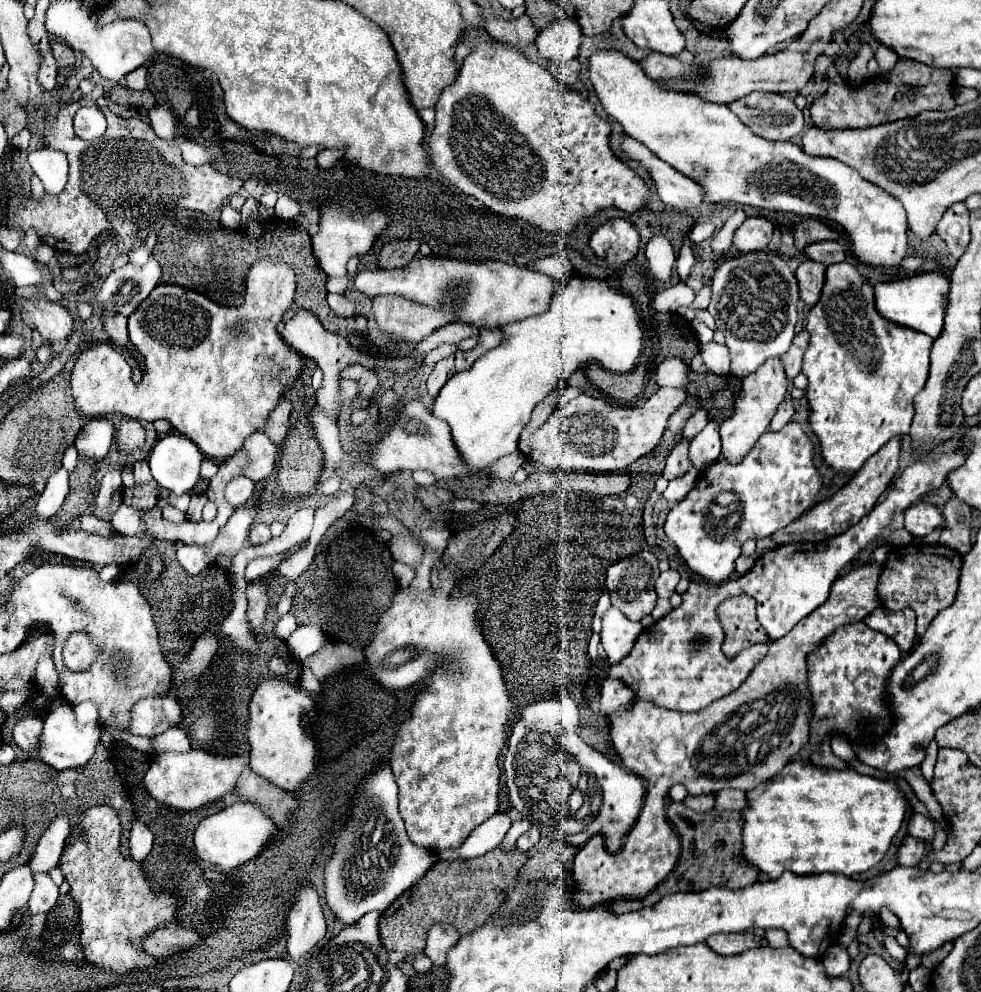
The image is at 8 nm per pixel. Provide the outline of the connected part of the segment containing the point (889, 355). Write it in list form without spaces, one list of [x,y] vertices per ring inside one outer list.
[[[847,262],[831,264],[827,268],[827,280],[825,280],[825,286],[823,286],[821,300],[811,308],[805,328],[811,334],[809,348],[807,348],[805,358],[803,358],[803,374],[809,378],[809,386],[807,386],[805,398],[807,398],[809,410],[811,410],[811,414],[809,414],[811,430],[817,434],[817,438],[821,442],[821,458],[835,472],[857,472],[865,464],[865,460],[871,458],[895,434],[907,434],[909,432],[909,426],[911,426],[911,420],[913,420],[913,396],[917,392],[921,392],[925,382],[927,382],[927,376],[929,376],[929,352],[931,352],[933,340],[927,334],[921,334],[921,332],[915,332],[915,330],[909,330],[909,328],[903,328],[903,326],[895,326],[893,322],[887,322],[883,316],[879,316],[879,312],[875,310],[873,286],[867,284],[867,280],[857,272],[857,266],[847,264]]]

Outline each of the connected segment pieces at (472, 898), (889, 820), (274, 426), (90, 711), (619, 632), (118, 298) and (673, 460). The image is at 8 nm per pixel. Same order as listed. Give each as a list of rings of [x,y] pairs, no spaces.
[[[517,846],[511,852],[501,852],[495,848],[479,858],[469,860],[439,860],[419,884],[403,892],[379,918],[379,936],[383,948],[389,952],[393,964],[405,960],[407,956],[421,954],[425,948],[427,930],[433,924],[447,922],[455,926],[461,934],[477,930],[503,902],[505,890],[513,884],[519,868],[527,862],[527,852],[519,852]]]
[[[789,762],[775,778],[747,792],[747,800],[749,806],[743,810],[743,852],[747,862],[759,866],[771,880],[779,878],[785,870],[797,876],[825,872],[855,876],[875,868],[885,858],[909,806],[903,790],[895,782],[863,776],[851,768],[821,768],[811,762]]]
[[[281,398],[277,408],[271,412],[267,424],[265,424],[265,434],[271,438],[271,442],[281,444],[289,432],[289,412],[291,412],[291,402],[287,398]]]
[[[91,700],[81,702],[81,704],[75,706],[73,710],[75,710],[75,718],[77,718],[77,722],[81,722],[81,724],[91,724],[91,722],[97,722],[97,720],[99,720],[97,706],[95,706]]]
[[[609,606],[603,614],[601,626],[601,646],[609,656],[611,664],[621,662],[633,648],[637,636],[643,632],[641,622],[627,620],[617,608]]]
[[[135,248],[128,256],[131,262],[127,266],[111,272],[101,288],[95,294],[97,304],[107,310],[107,312],[117,312],[117,314],[131,314],[149,294],[151,290],[159,284],[161,278],[161,266],[159,262],[149,256],[145,264],[135,263]]]
[[[681,440],[673,452],[669,454],[667,458],[667,464],[665,464],[665,470],[663,470],[663,476],[667,480],[675,480],[679,476],[685,476],[689,470],[691,470],[691,460],[689,460],[689,450],[687,450],[687,442]]]

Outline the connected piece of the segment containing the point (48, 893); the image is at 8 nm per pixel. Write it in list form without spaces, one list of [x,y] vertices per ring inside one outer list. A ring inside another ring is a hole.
[[[35,874],[35,888],[29,898],[29,912],[31,914],[47,914],[59,898],[57,884],[49,878],[49,874]]]

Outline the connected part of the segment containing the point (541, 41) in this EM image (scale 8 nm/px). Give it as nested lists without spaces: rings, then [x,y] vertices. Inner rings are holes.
[[[559,18],[541,30],[535,44],[543,58],[567,62],[577,56],[581,40],[583,40],[583,34],[579,30],[577,20]]]

